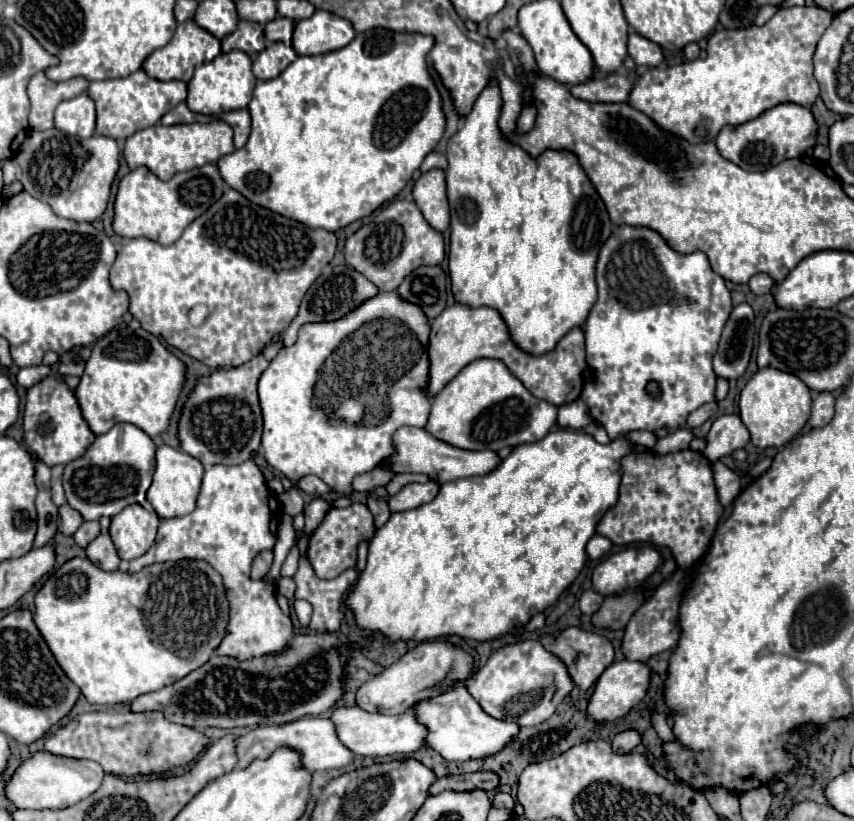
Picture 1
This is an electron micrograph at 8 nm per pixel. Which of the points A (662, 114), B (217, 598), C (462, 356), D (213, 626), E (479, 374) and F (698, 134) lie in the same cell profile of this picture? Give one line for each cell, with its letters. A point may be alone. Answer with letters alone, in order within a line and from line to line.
A F
B D
C
E

